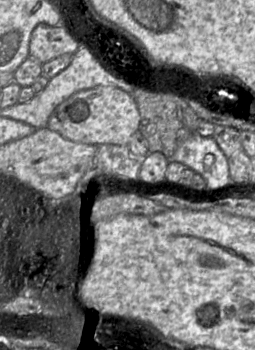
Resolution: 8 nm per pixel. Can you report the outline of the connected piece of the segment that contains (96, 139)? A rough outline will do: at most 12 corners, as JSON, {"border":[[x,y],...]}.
{"border":[[115,86],[72,94],[47,128],[73,142],[127,145],[140,114]]}

